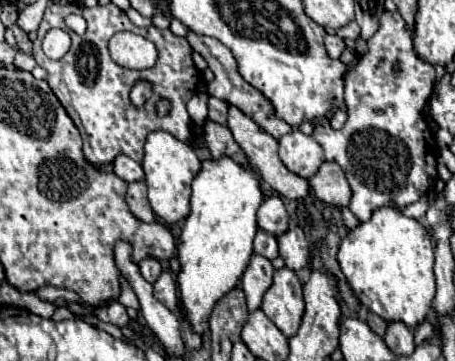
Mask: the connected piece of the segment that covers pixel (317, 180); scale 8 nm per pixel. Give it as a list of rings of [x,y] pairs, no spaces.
[[[323,163],[309,179],[309,185],[315,193],[315,197],[325,203],[325,205],[335,205],[335,207],[347,207],[351,199],[351,187],[345,179],[345,171],[337,163]]]

